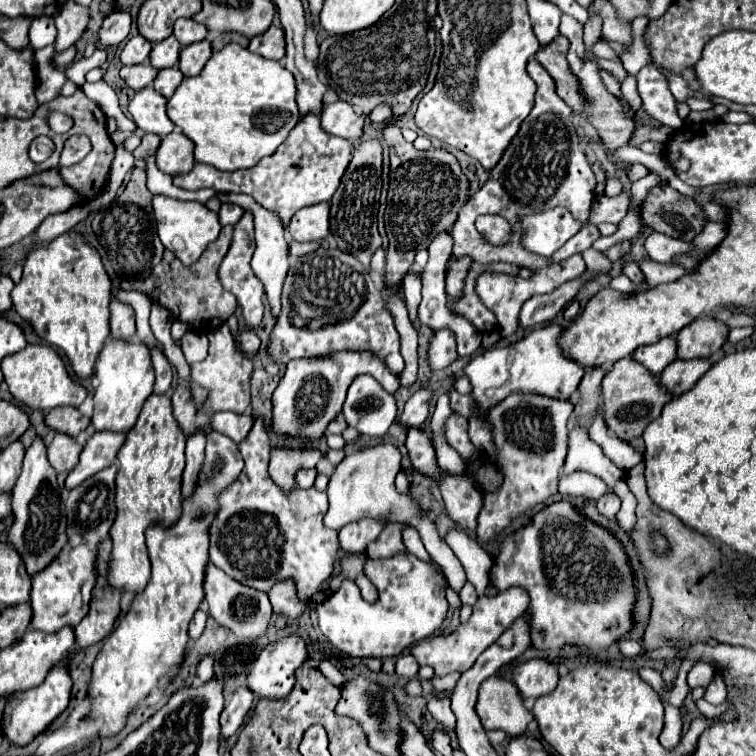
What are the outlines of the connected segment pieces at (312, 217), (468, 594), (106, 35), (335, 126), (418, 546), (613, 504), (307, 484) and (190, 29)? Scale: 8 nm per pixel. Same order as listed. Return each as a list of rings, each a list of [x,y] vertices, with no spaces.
[[[328,202],[300,208],[300,212],[296,212],[288,224],[288,234],[298,242],[324,240],[328,236],[328,212]]]
[[[466,582],[464,584],[464,588],[460,590],[460,600],[462,600],[462,604],[468,604],[468,606],[474,606],[478,599],[478,595],[474,586],[470,582]]]
[[[116,10],[112,12],[112,16],[104,18],[104,24],[98,34],[98,44],[102,48],[118,46],[120,42],[126,40],[128,32],[130,32],[130,14],[124,10]]]
[[[346,102],[326,104],[320,114],[320,120],[322,120],[322,128],[328,134],[340,136],[344,140],[358,142],[364,134],[364,114],[356,112]]]
[[[404,528],[404,546],[408,552],[412,552],[414,556],[422,558],[422,560],[430,560],[428,552],[424,550],[424,544],[420,540],[420,534],[414,528]]]
[[[608,490],[604,496],[600,496],[600,500],[598,500],[596,506],[598,506],[600,514],[604,514],[608,518],[614,518],[616,512],[620,510],[620,498]]]
[[[310,468],[310,470],[300,470],[298,472],[298,486],[300,488],[312,488],[314,486],[314,480],[318,476],[318,470],[316,468]]]
[[[180,18],[174,24],[174,36],[178,38],[178,42],[182,46],[188,46],[188,44],[194,44],[194,42],[204,40],[206,38],[206,32],[208,32],[206,26],[198,24],[192,18]]]

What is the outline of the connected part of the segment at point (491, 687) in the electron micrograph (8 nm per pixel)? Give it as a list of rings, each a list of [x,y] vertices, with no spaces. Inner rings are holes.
[[[490,676],[480,684],[476,714],[486,730],[502,730],[508,736],[522,736],[534,718],[532,712],[522,706],[516,686],[500,676]]]

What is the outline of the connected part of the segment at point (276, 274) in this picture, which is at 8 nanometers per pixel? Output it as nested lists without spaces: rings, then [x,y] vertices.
[[[219,193],[217,197],[222,203],[236,202],[244,210],[250,210],[254,214],[254,222],[256,222],[256,250],[254,250],[254,256],[252,256],[252,270],[262,280],[262,284],[266,288],[266,298],[268,298],[268,302],[272,306],[274,318],[276,318],[278,312],[280,312],[280,290],[282,290],[282,282],[284,282],[286,272],[288,272],[286,228],[284,228],[284,224],[280,224],[280,216],[276,216],[276,212],[268,212],[266,208],[262,208],[260,204],[256,204],[256,200],[252,200],[246,194]]]

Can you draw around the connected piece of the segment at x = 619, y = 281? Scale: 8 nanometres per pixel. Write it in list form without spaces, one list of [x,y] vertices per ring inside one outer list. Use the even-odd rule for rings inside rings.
[[[624,274],[613,278],[609,286],[614,288],[614,290],[618,290],[619,292],[631,292],[635,288],[635,284],[631,282]]]

